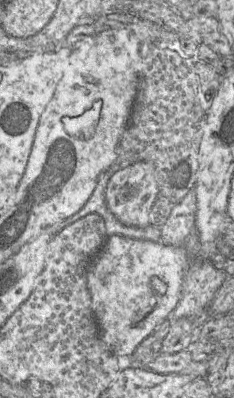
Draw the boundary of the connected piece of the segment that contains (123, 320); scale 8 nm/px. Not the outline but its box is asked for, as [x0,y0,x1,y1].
[86,234,188,357]

